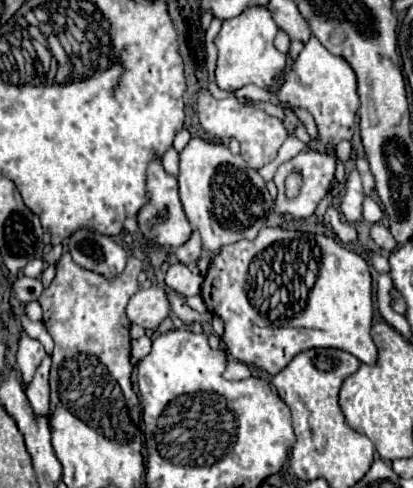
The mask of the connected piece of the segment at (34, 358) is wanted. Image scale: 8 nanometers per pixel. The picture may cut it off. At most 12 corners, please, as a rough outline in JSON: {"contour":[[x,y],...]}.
{"contour":[[22,334],[16,362],[24,386],[32,382],[46,352]]}

